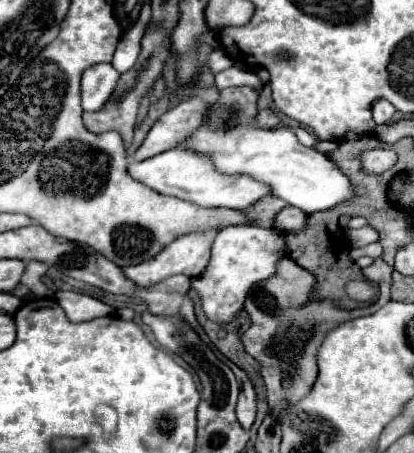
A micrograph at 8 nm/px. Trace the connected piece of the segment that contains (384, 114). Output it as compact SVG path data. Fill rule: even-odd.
M378 100L374 104L374 122L376 124L390 124L394 120L394 116L396 116L396 108L390 102Z

